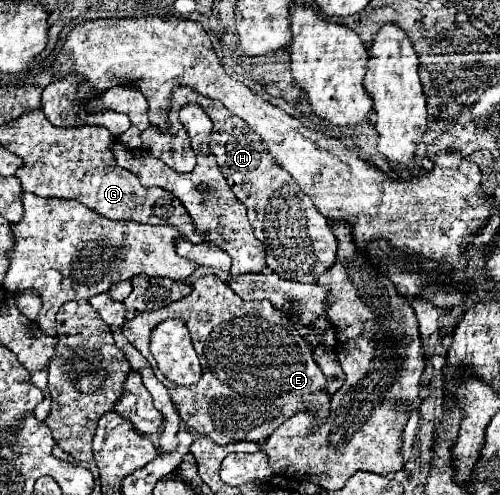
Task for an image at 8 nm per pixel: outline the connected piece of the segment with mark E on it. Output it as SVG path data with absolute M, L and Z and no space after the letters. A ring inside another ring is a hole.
M205 275L193 283L191 295L175 301L157 311L143 311L135 319L125 321L123 325L125 339L151 363L155 377L169 389L169 395L183 419L185 427L193 433L211 437L217 445L237 443L237 441L253 441L263 445L267 437L291 415L299 411L317 411L319 419L325 421L329 413L329 395L325 389L325 375L313 361L313 347L299 335L295 325L287 321L269 301L245 301L233 293L233 289L219 281L215 275ZM171 317L185 319L192 338L193 347L199 357L203 377L197 385L179 387L173 385L159 373L157 363L149 353L149 331L157 325L157 321L165 321Z

